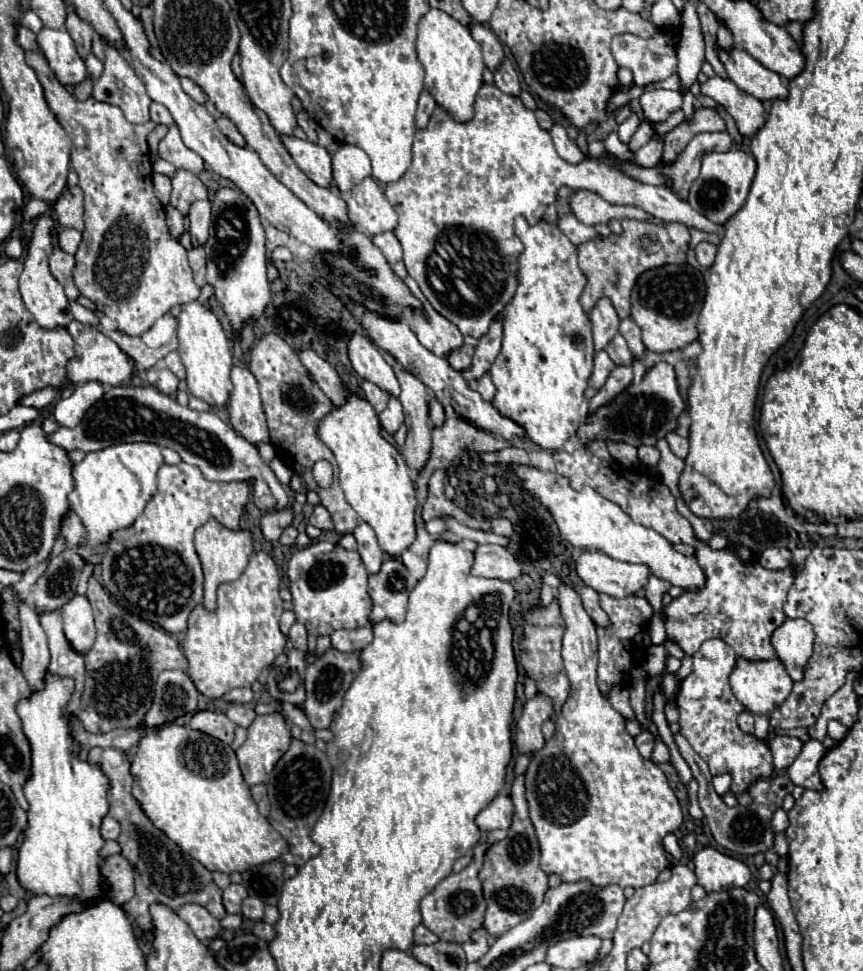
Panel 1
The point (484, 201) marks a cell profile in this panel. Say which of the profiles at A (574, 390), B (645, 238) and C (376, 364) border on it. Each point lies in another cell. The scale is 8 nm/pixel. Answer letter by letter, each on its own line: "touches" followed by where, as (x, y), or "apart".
A: touches (519, 254)
B: touches (678, 222)
C: apart

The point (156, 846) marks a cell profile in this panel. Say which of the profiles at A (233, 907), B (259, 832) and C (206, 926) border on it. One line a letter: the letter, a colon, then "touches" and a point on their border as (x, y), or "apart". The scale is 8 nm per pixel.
A: touches (222, 902)
B: touches (158, 827)
C: touches (200, 906)

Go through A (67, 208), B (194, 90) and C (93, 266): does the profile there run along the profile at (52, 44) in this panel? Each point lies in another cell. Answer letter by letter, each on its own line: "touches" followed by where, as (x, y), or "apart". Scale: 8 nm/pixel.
A: apart
B: apart
C: touches (53, 72)

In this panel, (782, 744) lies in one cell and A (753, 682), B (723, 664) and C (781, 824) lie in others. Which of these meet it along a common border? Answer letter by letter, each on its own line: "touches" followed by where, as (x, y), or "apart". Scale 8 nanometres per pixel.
A: apart
B: touches (771, 757)
C: apart

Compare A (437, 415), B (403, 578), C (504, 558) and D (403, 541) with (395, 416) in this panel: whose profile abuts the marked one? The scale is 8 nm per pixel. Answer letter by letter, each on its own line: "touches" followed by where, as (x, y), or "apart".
A: apart
B: apart
C: apart
D: touches (381, 426)

